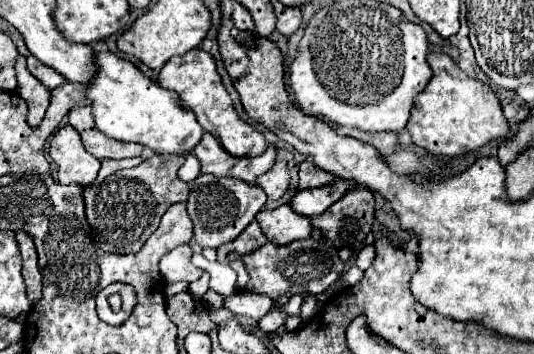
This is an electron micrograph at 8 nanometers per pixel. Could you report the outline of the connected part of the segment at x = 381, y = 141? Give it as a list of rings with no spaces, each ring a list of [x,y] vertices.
[[[343,128],[343,134],[359,138],[363,142],[375,146],[379,150],[379,154],[383,154],[383,156],[395,152],[395,148],[399,146],[397,136],[393,132],[361,132],[361,130],[355,130],[355,128]]]

